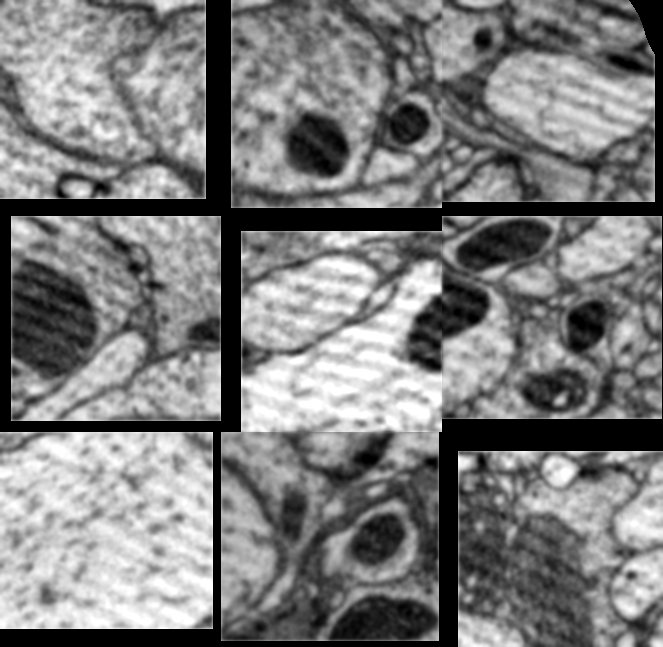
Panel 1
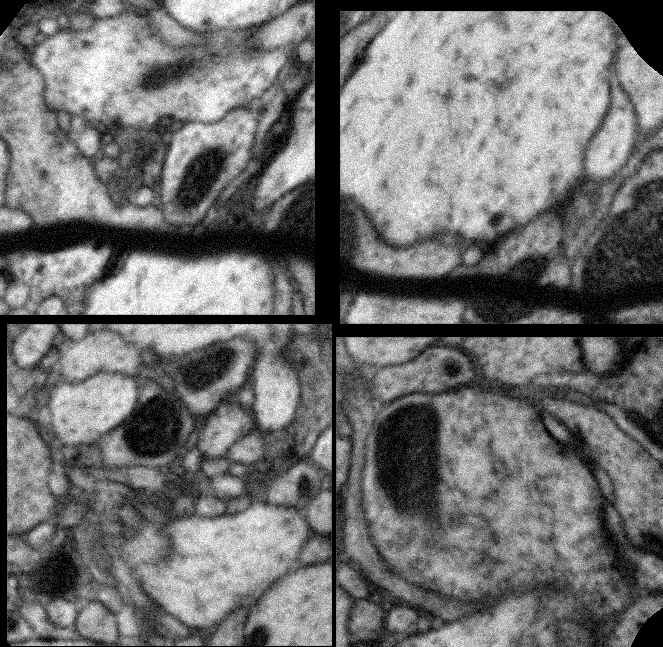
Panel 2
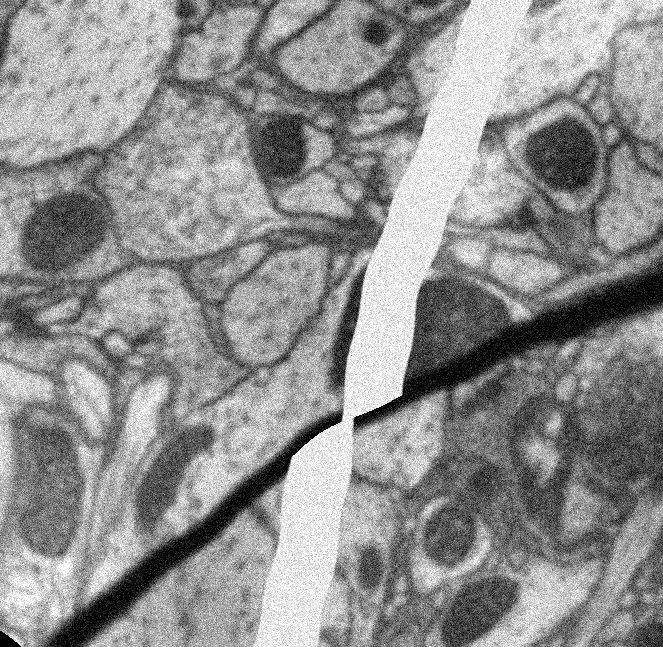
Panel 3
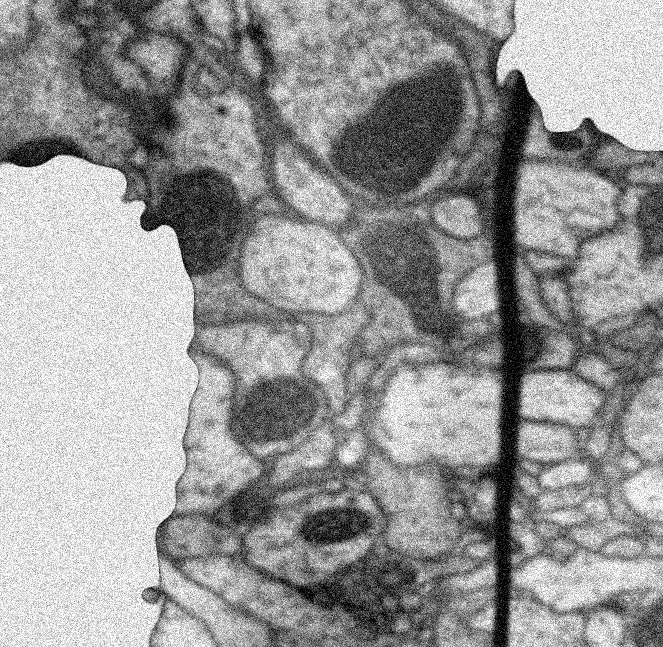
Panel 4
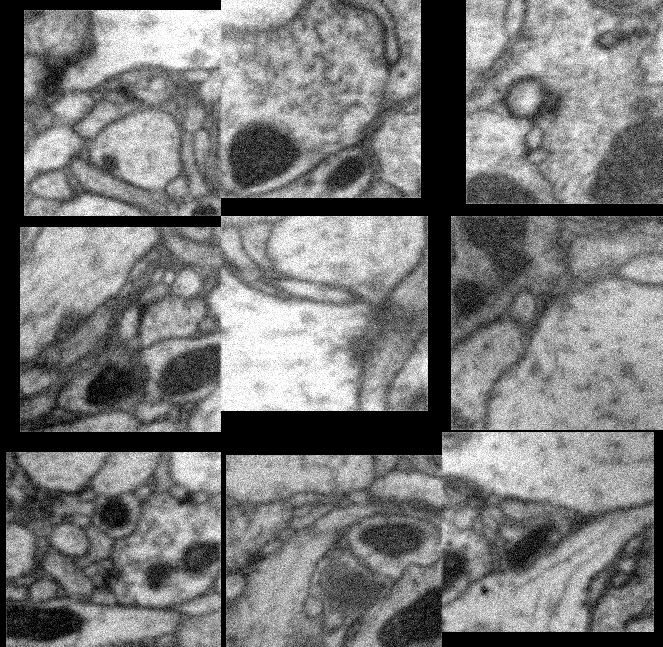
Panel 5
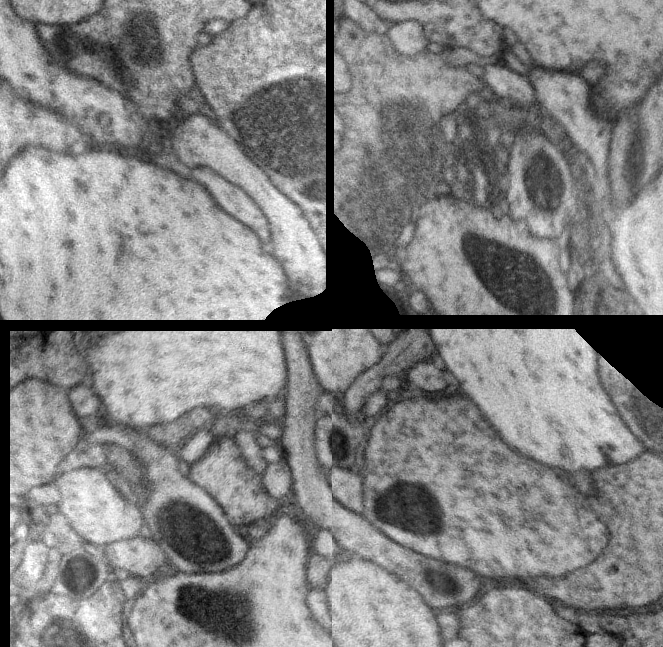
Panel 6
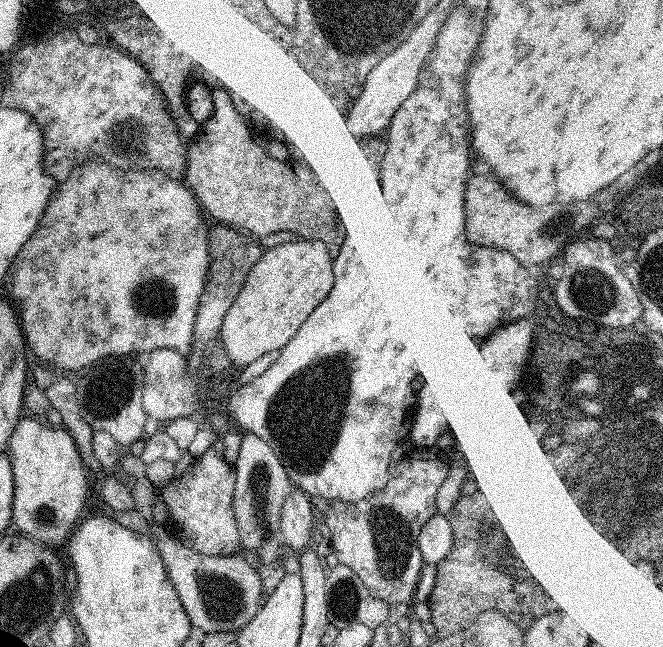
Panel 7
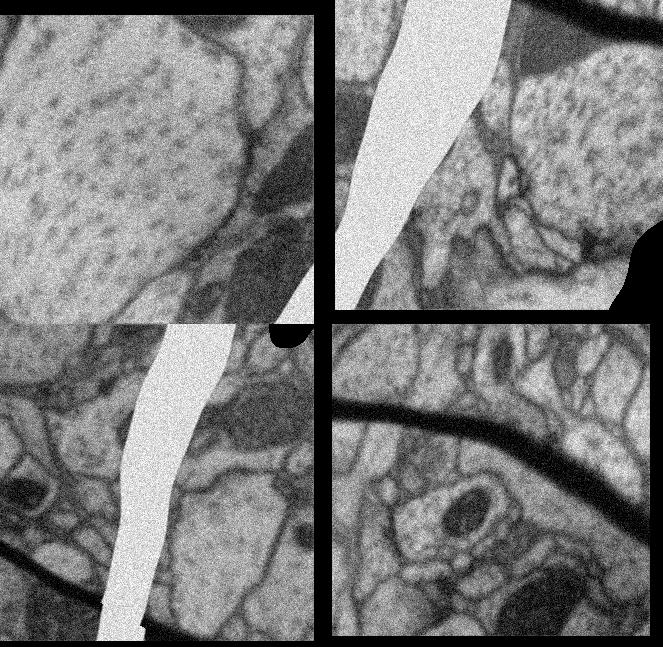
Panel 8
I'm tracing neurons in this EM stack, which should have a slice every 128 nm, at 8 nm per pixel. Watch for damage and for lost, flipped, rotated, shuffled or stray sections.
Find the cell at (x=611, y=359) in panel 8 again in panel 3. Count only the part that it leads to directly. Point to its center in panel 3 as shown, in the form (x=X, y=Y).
(x=524, y=273)

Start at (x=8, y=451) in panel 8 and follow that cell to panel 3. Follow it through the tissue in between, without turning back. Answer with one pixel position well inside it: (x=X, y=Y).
(x=638, y=200)

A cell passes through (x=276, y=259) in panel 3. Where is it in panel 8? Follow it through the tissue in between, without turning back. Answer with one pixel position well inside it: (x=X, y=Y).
(x=354, y=18)

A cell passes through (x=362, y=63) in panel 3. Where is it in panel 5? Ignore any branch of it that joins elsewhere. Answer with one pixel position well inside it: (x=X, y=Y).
(x=146, y=150)

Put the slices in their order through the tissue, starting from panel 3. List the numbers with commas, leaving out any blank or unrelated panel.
3, 7, 1, 6, 5, 2, 4, 8

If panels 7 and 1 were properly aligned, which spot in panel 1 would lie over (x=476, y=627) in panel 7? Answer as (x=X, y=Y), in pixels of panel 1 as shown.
(x=639, y=507)

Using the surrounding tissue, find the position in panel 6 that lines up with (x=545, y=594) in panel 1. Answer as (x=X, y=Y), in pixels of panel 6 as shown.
(x=407, y=164)

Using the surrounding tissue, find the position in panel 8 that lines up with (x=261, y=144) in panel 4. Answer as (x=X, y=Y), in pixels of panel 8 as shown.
(x=486, y=132)

